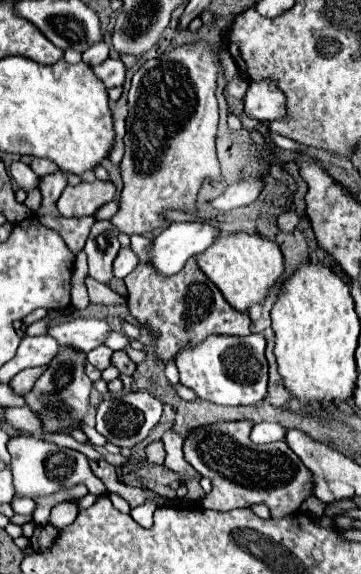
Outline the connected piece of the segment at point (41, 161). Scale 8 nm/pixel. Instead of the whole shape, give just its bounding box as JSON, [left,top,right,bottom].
[21,156,57,176]

